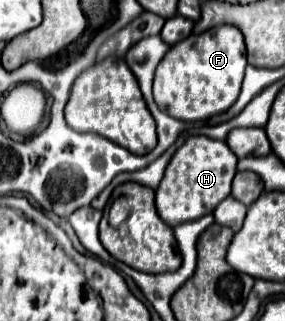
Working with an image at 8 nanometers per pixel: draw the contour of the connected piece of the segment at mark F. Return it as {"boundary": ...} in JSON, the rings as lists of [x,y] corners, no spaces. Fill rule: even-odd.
{"boundary":[[[215,26],[203,34],[191,34],[169,48],[167,58],[159,62],[153,82],[157,106],[179,120],[205,120],[229,110],[239,96],[247,66],[243,34],[235,26]]]}

